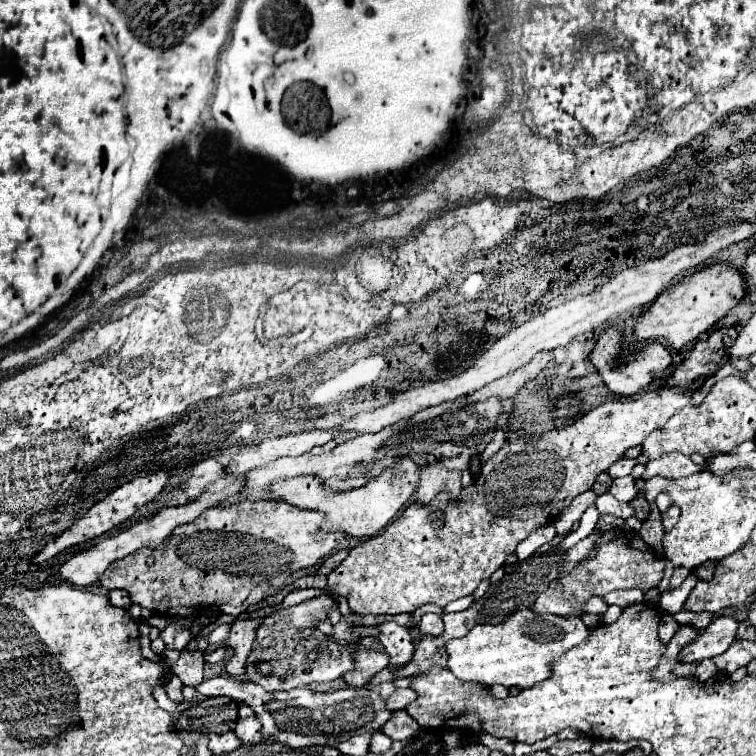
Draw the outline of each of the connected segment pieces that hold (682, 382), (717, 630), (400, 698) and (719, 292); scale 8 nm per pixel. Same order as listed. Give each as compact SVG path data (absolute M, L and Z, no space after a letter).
M733 325L713 331L705 341L697 341L697 345L687 353L683 365L665 381L665 387L685 387L695 379L705 379L717 373L715 365L721 365L727 359L731 343L737 335L739 327Z
M717 617L709 627L705 627L699 637L693 641L693 645L685 645L681 649L679 661L701 661L701 659L713 659L721 653L725 653L731 643L737 639L739 621L733 617Z
M409 687L409 689L397 689L389 701L387 701L387 709L389 711L399 711L399 709L405 709L409 703L413 703L417 699L417 693Z
M713 263L705 269L685 275L673 287L665 289L635 325L633 341L665 341L669 347L681 351L703 331L709 331L717 321L721 321L741 301L743 295L743 275L725 263Z

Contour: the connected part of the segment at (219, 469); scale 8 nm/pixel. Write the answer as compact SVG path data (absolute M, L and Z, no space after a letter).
M205 459L201 463L197 463L187 479L187 489L185 493L189 495L189 499L197 499L209 485L213 485L213 481L225 477L225 467L221 463L217 463L215 459Z

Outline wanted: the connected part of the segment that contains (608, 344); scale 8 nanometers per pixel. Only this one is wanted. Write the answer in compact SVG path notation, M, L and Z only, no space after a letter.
M607 329L605 333L601 333L601 337L591 353L591 361L597 367L597 371L601 373L603 381L611 393L617 393L621 397L633 397L641 389L649 387L655 377L667 377L671 371L671 365L673 365L673 357L661 343L649 345L641 353L629 353L623 349L621 335L623 335L623 331L619 331L619 329Z

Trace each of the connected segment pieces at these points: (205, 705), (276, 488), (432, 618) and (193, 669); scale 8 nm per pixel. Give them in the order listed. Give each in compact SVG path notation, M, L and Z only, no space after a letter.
M211 697L193 707L187 707L177 719L177 729L217 731L225 733L237 725L237 701L227 697Z
M403 457L395 463L395 467L383 471L379 477L371 479L365 487L353 489L353 491L341 491L331 493L321 487L321 479L317 477L293 477L287 481L277 481L271 487L273 499L283 499L295 507L301 509L315 509L327 513L327 519L323 521L323 531L345 531L353 537L371 537L385 529L385 525L395 517L395 513L405 505L405 501L413 495L421 469L417 463L413 463L409 457Z
M427 613L421 617L419 621L419 633L421 635L433 635L433 637L439 637L443 633L443 621L439 615L433 615L433 613Z
M183 651L179 661L173 663L171 669L183 681L183 685L197 687L203 681L203 667L205 667L205 659L201 651L193 651L193 653Z

